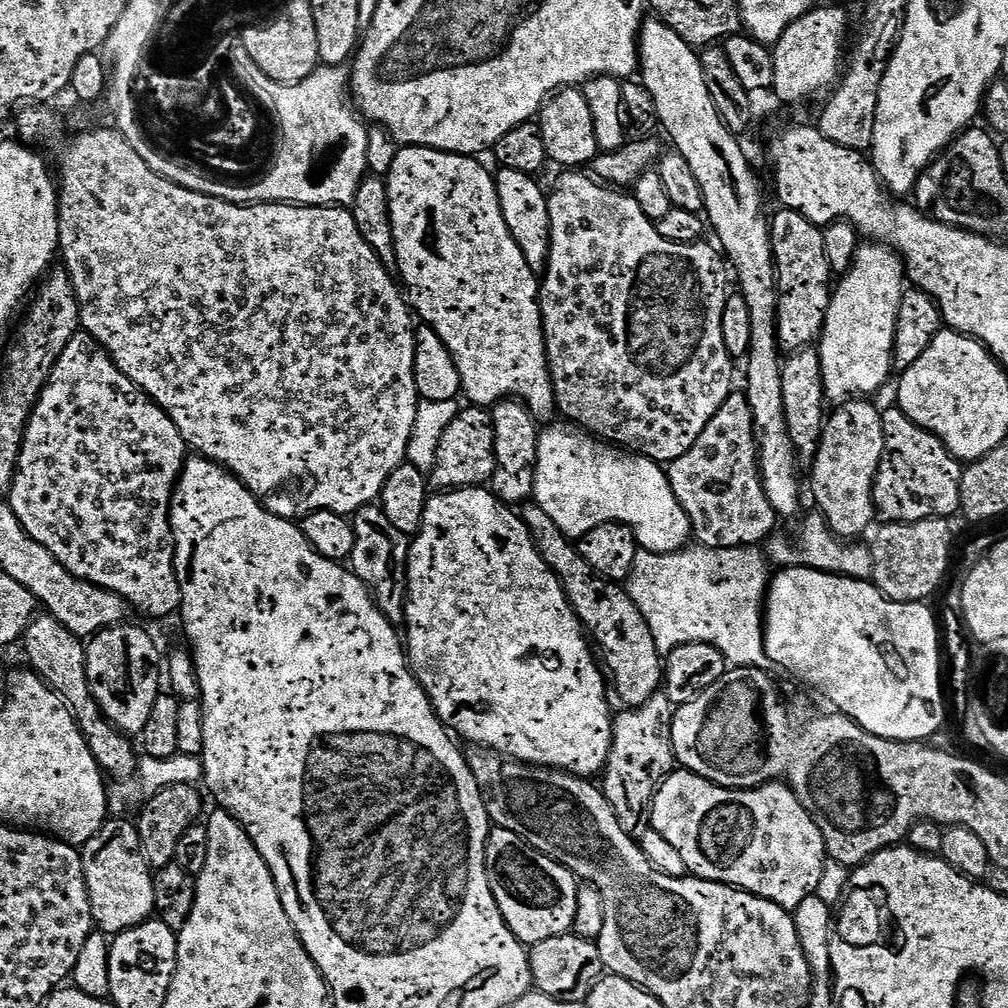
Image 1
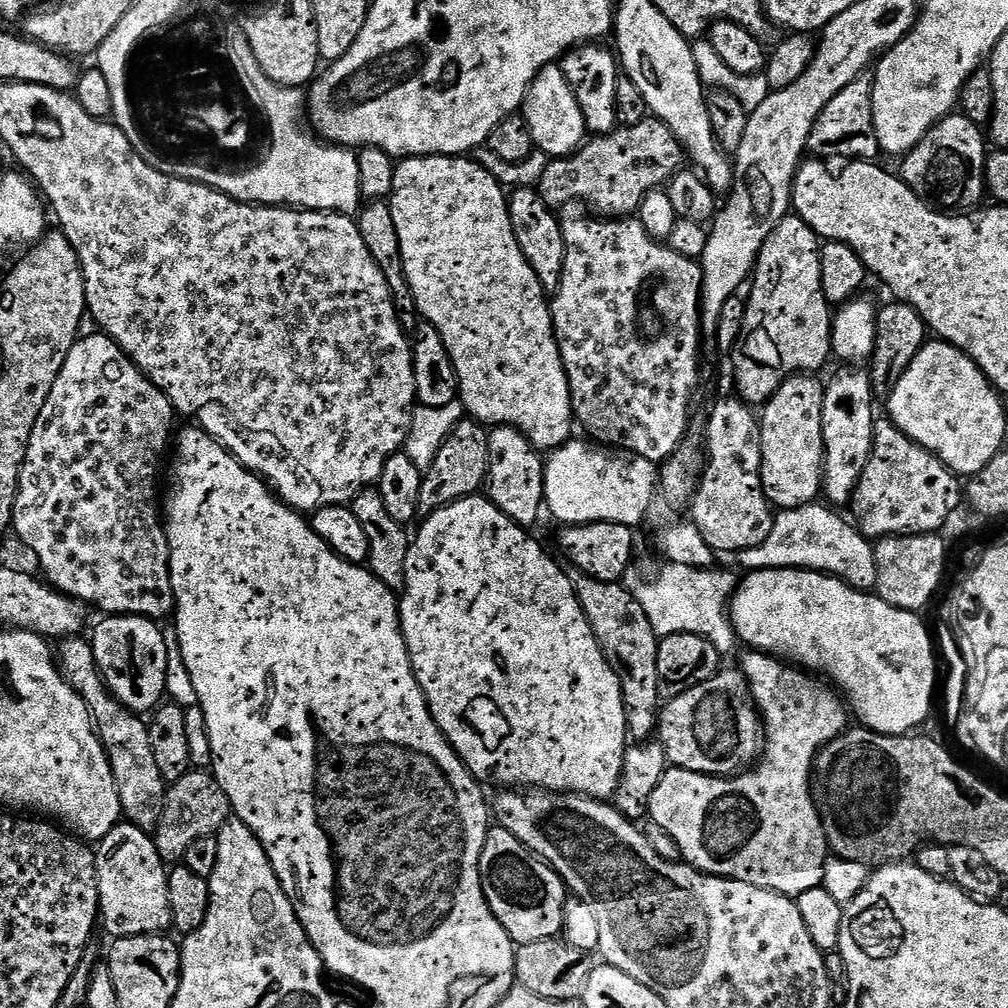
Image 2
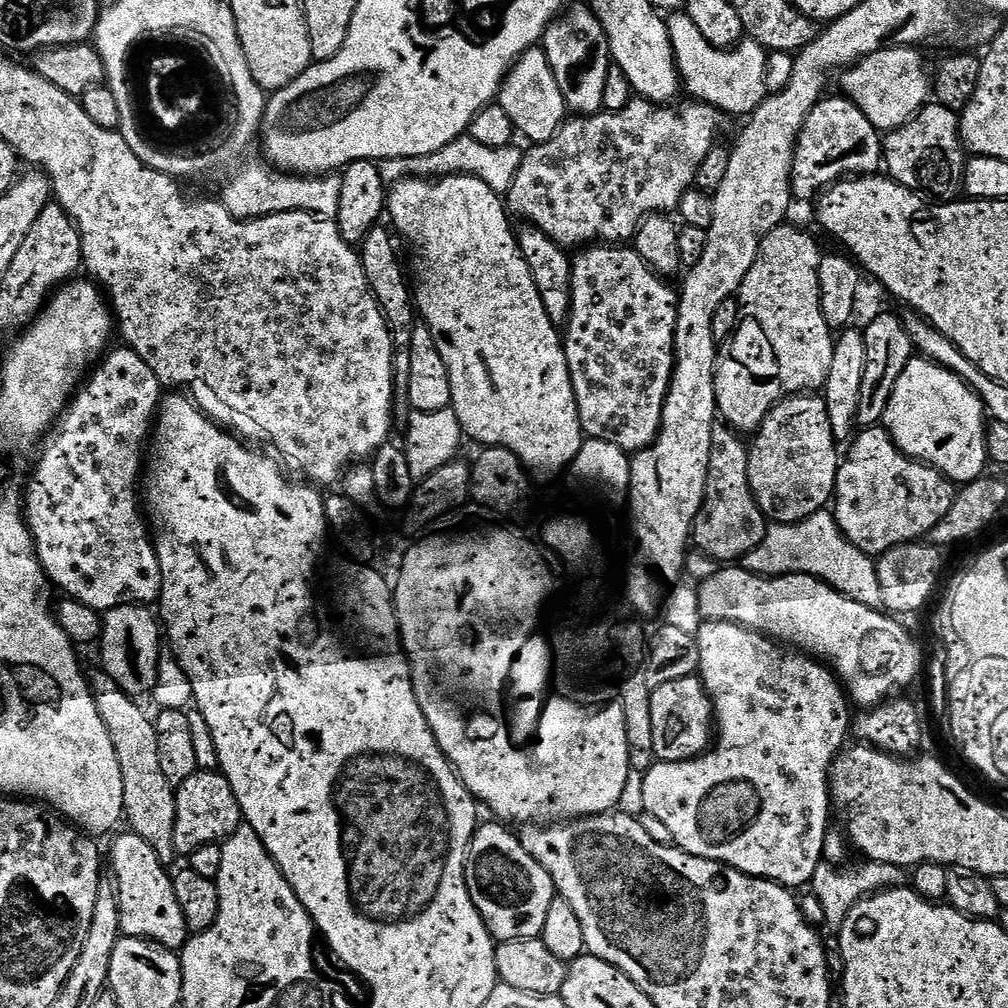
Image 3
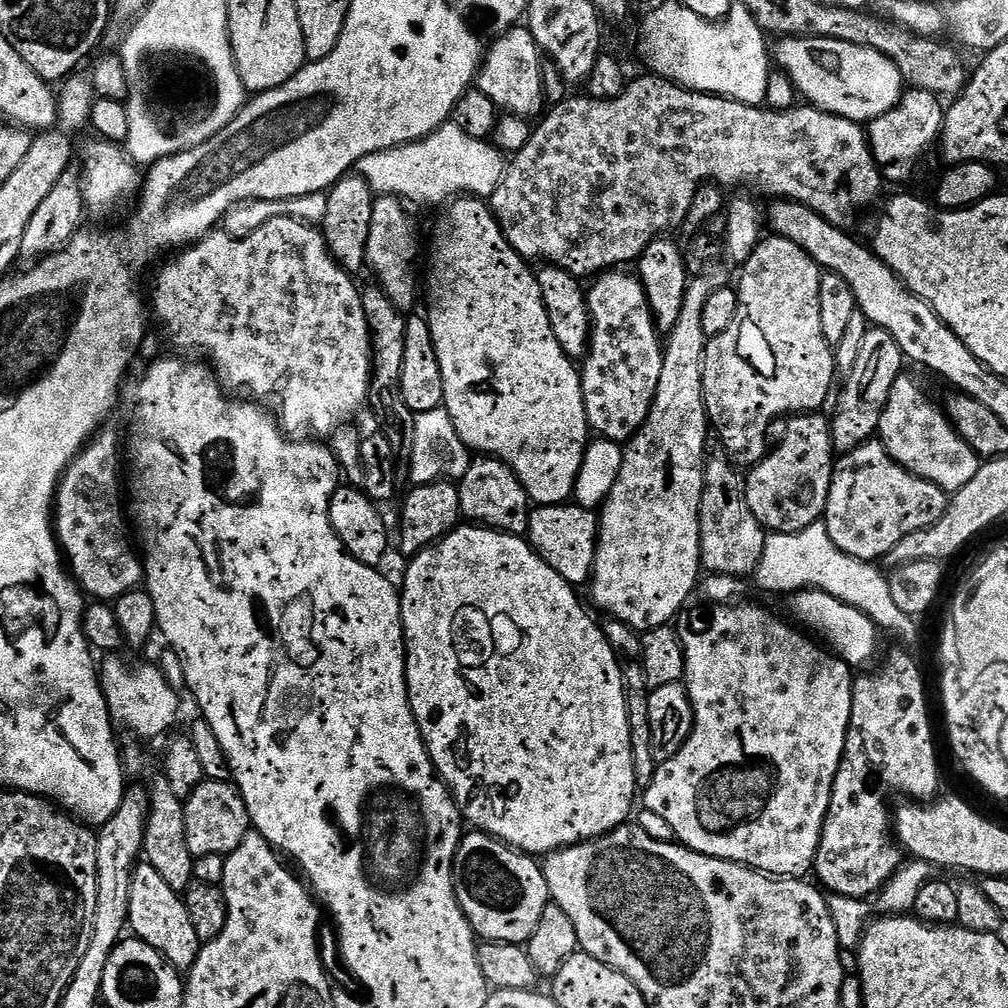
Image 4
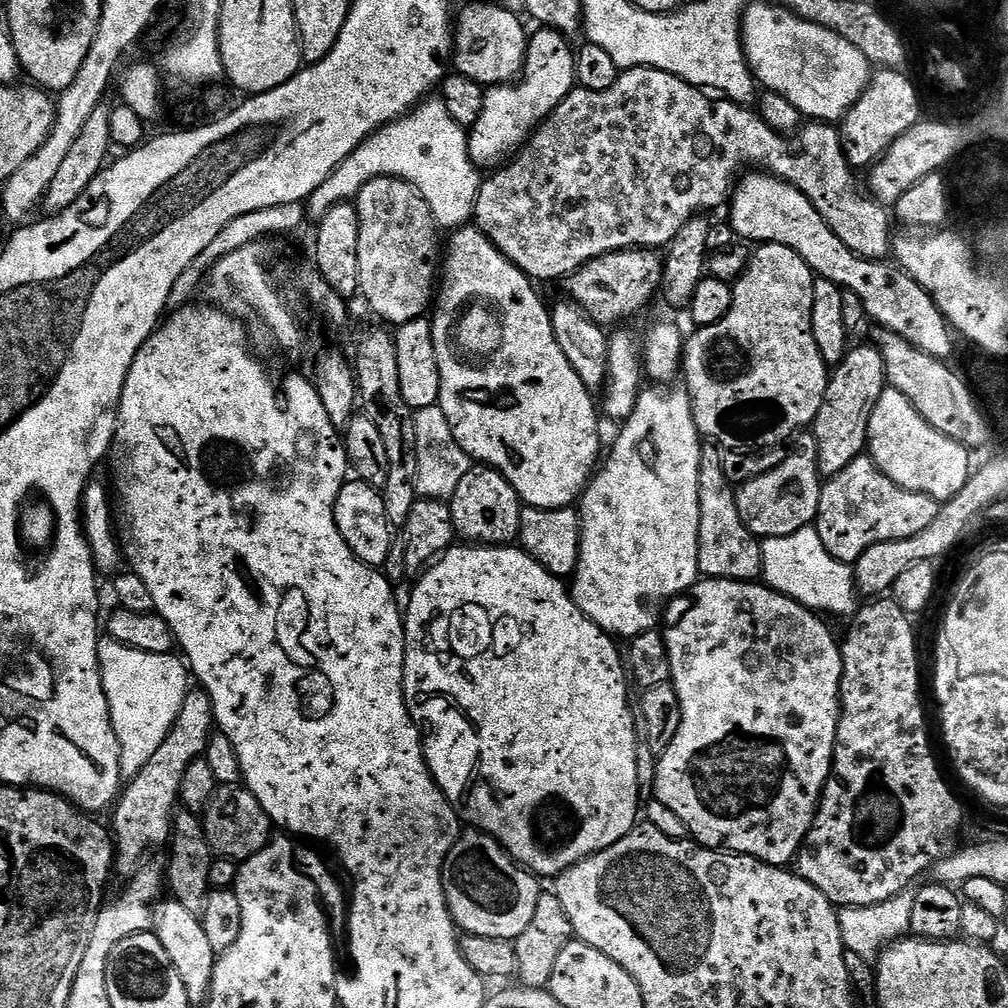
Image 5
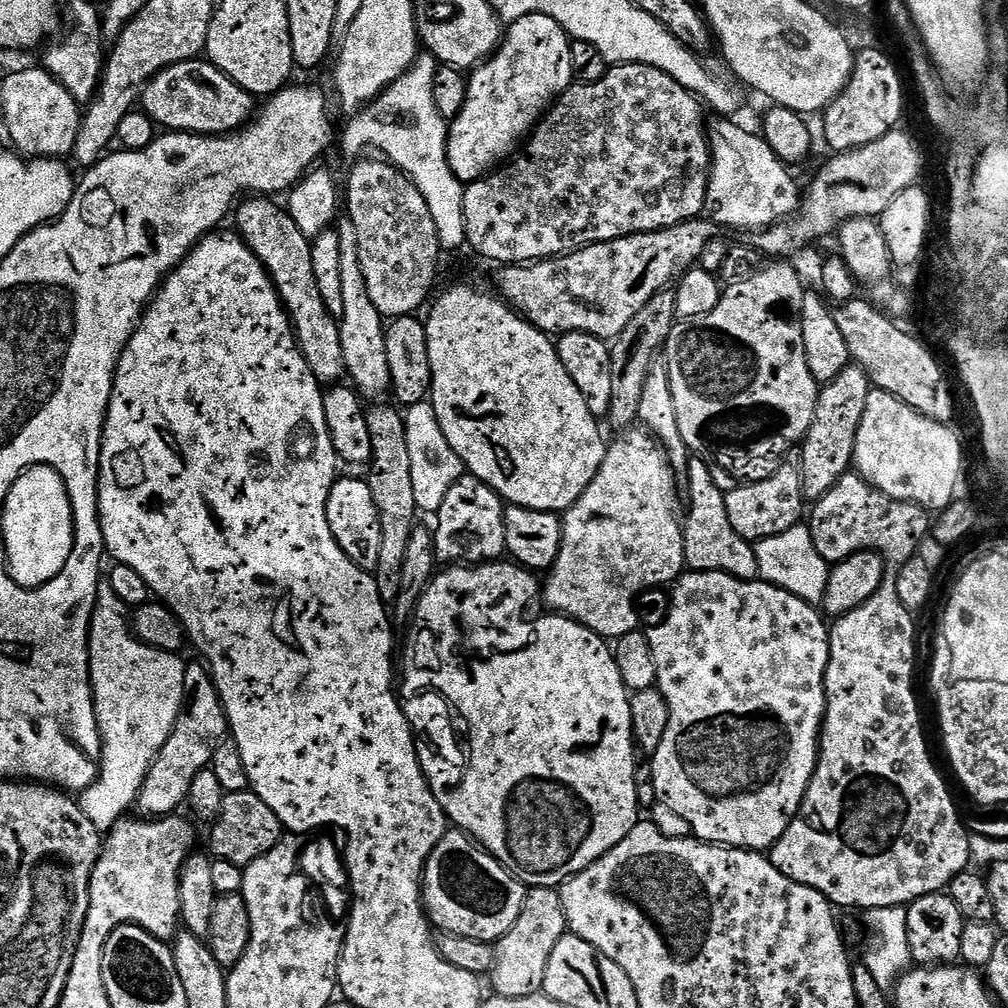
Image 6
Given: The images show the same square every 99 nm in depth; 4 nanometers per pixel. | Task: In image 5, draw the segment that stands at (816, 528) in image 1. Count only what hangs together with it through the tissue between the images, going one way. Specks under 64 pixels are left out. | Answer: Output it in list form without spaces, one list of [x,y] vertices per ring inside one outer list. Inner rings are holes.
[[[809,526],[798,530],[789,536],[769,536],[760,545],[760,553],[762,554],[763,583],[774,591],[789,596],[791,600],[797,600],[804,608],[811,608],[817,614],[825,614],[829,612],[832,616],[845,616],[851,618],[858,611],[858,589],[856,586],[856,577],[853,569],[847,563],[838,558],[834,558],[830,554],[830,550],[826,550],[826,546],[822,546],[822,540],[818,538],[818,530],[815,526]]]

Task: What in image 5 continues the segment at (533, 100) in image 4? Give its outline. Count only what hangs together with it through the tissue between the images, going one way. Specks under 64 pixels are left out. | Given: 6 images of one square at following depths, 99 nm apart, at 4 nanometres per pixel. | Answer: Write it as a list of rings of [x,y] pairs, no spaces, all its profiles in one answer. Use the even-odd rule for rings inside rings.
[[[468,4],[454,20],[455,71],[485,86],[513,83],[524,70],[529,33],[508,8],[496,4]]]

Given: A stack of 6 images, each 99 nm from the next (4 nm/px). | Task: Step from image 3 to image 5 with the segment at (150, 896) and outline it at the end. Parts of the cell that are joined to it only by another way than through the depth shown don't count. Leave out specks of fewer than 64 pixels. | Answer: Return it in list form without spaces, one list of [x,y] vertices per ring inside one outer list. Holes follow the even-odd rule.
[[[164,898],[157,903],[152,913],[152,927],[158,942],[162,942],[162,950],[166,950],[166,958],[170,958],[174,970],[178,970],[182,986],[186,986],[189,1005],[203,1005],[208,999],[218,954],[206,939],[206,930],[202,930],[199,915],[186,910],[186,906],[182,906],[177,900]]]

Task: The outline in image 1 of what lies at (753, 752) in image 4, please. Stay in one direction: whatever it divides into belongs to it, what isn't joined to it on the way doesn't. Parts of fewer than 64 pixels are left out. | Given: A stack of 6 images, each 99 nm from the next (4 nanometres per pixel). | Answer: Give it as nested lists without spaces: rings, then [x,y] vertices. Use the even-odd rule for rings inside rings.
[[[673,771],[652,799],[651,831],[662,834],[699,880],[729,884],[794,910],[822,882],[824,839],[784,782],[757,788],[720,788],[693,772]]]

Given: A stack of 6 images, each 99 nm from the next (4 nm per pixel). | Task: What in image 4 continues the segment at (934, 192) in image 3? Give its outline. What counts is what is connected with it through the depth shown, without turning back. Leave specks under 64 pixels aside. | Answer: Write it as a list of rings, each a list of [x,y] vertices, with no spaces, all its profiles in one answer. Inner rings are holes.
[[[908,90],[890,111],[867,125],[868,145],[885,181],[892,183],[893,180],[900,184],[911,178],[916,163],[924,156],[924,151],[939,141],[940,133],[944,130],[945,111],[941,97],[933,92]]]

